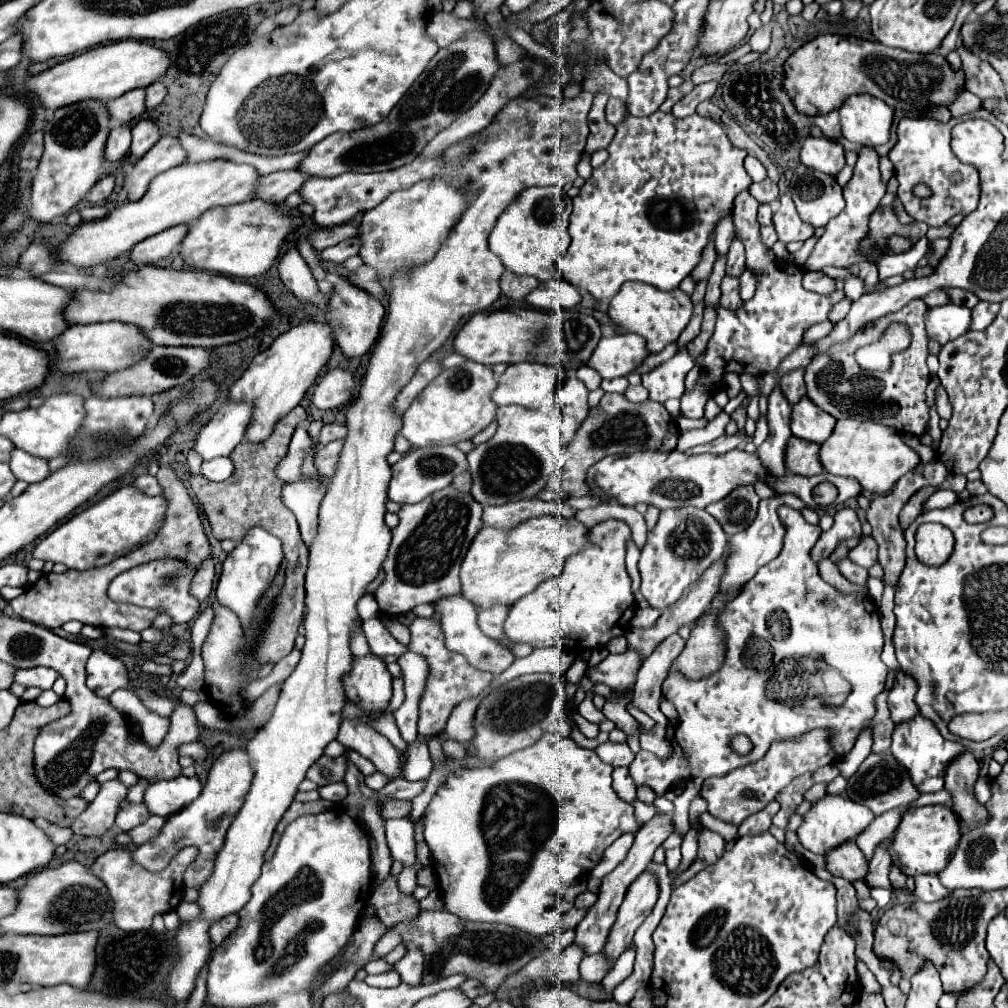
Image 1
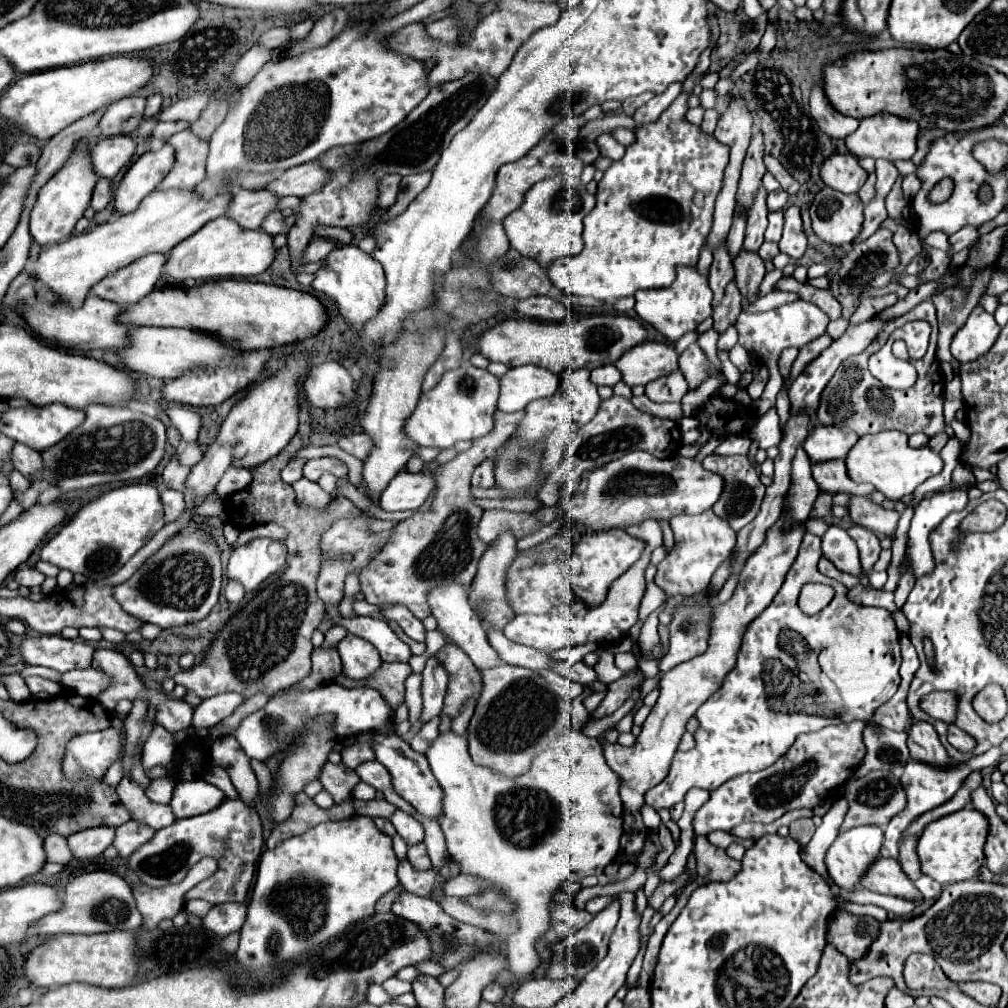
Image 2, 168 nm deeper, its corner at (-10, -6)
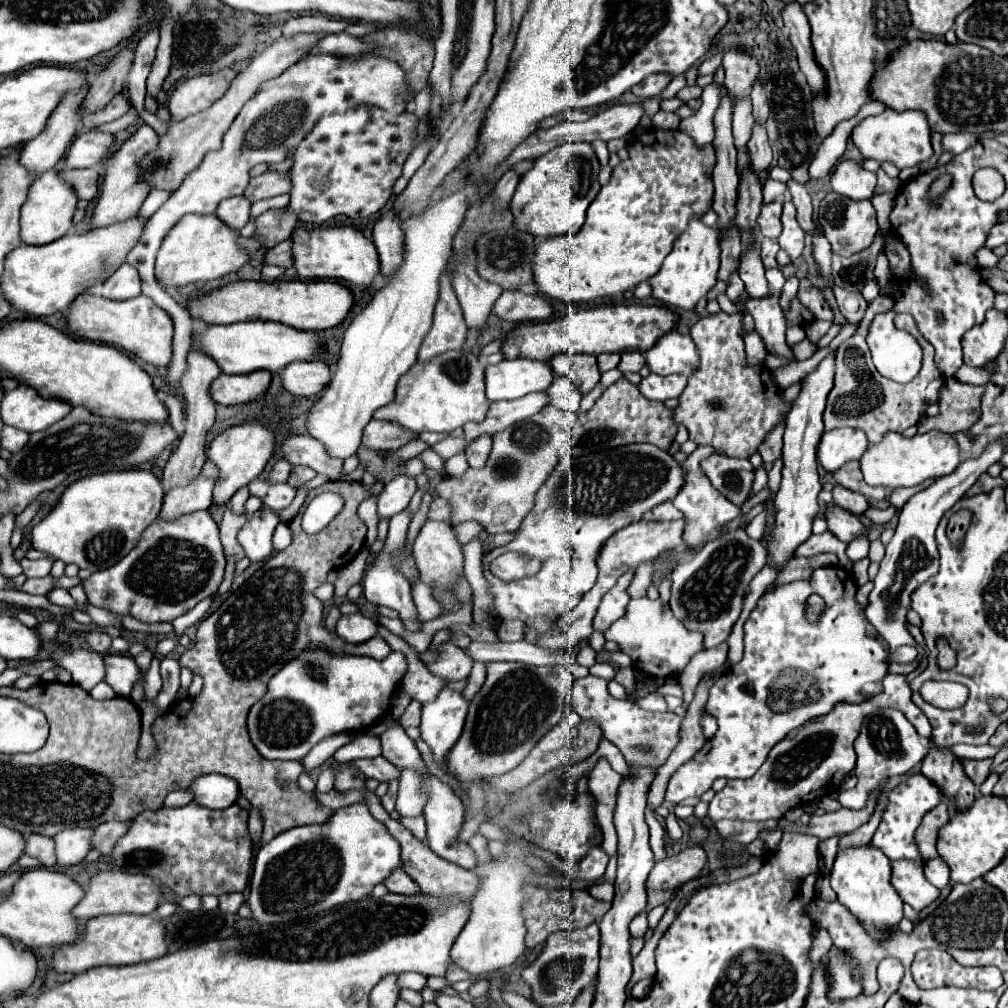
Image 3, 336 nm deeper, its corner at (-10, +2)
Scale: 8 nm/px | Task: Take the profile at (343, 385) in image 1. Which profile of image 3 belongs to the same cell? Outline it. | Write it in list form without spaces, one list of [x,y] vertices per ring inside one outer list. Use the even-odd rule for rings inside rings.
[[[323,360],[293,362],[281,372],[283,386],[295,396],[319,396],[331,382],[331,366]]]

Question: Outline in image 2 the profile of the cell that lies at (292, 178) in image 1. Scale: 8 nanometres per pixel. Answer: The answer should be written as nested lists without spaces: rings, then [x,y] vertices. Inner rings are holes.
[[[237,190],[229,202],[225,216],[233,218],[247,230],[257,230],[271,210],[277,210],[277,196],[273,196],[269,190]]]

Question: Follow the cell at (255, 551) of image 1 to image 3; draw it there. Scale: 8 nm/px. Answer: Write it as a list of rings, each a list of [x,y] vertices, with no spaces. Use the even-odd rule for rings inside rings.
[[[261,508],[239,530],[237,542],[243,546],[245,556],[251,562],[265,562],[267,558],[273,556],[275,548],[273,548],[271,536],[277,524],[279,524],[279,518],[269,508]]]

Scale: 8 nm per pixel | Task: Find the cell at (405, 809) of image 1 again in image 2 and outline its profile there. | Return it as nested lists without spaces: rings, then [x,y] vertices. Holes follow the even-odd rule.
[[[353,800],[353,806],[355,806],[355,812],[357,814],[363,814],[363,816],[381,816],[381,818],[391,818],[391,814],[395,812],[395,806],[389,804],[387,800],[369,800],[369,802],[363,802],[363,800]]]

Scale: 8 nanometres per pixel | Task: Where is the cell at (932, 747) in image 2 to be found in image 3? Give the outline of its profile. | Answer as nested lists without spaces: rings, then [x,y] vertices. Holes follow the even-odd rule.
[[[933,736],[929,740],[933,744],[921,762],[921,772],[941,786],[945,798],[955,798],[959,808],[967,808],[975,800],[973,794],[977,792],[977,786],[967,778],[961,758],[957,758],[949,748],[935,744]]]

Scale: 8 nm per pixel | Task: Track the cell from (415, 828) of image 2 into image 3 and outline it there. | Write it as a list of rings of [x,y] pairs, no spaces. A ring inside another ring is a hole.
[[[401,770],[395,810],[403,818],[415,818],[423,812],[423,804],[427,798],[425,794],[421,794],[419,788],[421,788],[421,778],[413,770]]]

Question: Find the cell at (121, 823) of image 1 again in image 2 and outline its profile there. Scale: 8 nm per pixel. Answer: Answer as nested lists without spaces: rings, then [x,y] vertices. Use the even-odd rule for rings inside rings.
[[[125,776],[119,782],[117,794],[119,794],[121,802],[129,808],[129,812],[133,814],[135,820],[141,820],[141,822],[149,824],[155,830],[171,826],[171,822],[175,822],[171,806],[151,802],[145,796],[145,788],[139,786],[139,782],[135,782],[131,776]]]

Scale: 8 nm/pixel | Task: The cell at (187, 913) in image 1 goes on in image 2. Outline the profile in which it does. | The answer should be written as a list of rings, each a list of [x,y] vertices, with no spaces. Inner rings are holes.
[[[227,902],[227,904],[217,904],[211,908],[211,912],[203,918],[203,926],[211,932],[215,932],[217,936],[225,938],[231,932],[241,930],[243,922],[247,916],[247,906],[245,904],[235,904],[235,902]]]

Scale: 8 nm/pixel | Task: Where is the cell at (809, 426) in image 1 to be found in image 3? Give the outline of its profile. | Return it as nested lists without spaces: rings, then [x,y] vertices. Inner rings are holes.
[[[835,428],[821,436],[817,446],[817,460],[827,472],[833,472],[839,466],[843,466],[843,462],[859,460],[865,448],[867,448],[867,438],[863,430]]]

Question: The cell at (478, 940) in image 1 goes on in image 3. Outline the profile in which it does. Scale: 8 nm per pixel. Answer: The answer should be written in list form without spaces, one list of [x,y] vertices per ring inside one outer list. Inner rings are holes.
[[[403,868],[391,872],[391,878],[387,878],[387,890],[393,894],[403,894],[403,896],[413,896],[419,894],[419,886],[405,874]]]

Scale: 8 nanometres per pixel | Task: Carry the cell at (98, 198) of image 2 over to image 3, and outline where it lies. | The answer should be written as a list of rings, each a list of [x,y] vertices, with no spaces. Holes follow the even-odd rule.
[[[95,168],[63,170],[61,176],[75,188],[79,200],[93,200],[99,194],[99,172]]]

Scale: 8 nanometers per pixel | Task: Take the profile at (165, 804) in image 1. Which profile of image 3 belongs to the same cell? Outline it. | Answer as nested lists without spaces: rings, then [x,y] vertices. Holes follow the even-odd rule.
[[[205,774],[191,782],[189,792],[193,794],[193,802],[205,808],[227,808],[237,800],[239,786],[221,774]]]

